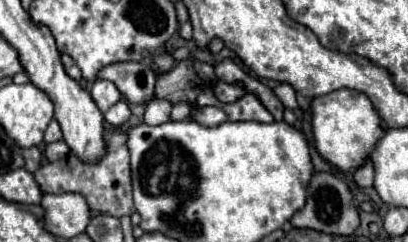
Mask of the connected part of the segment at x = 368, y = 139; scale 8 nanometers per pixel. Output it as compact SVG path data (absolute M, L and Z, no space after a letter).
M337 89L327 95L315 97L309 105L311 109L311 127L313 127L313 141L317 153L339 167L341 171L355 171L371 153L373 141L385 133L381 127L381 119L373 109L369 97L365 93L353 89Z

